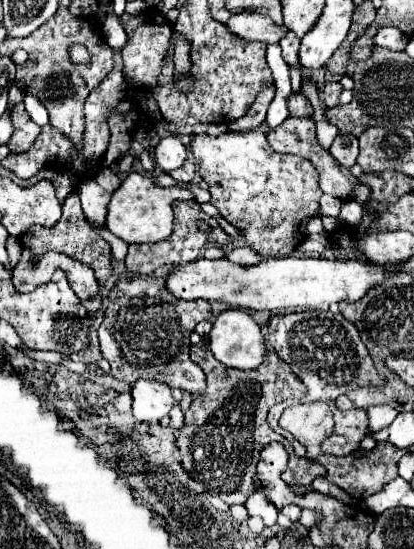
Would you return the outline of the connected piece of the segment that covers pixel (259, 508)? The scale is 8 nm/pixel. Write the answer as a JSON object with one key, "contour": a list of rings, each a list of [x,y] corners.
{"contour":[[[255,491],[253,495],[249,495],[245,507],[247,507],[251,517],[261,517],[265,525],[275,525],[279,511],[277,511],[277,507],[263,493]]]}

